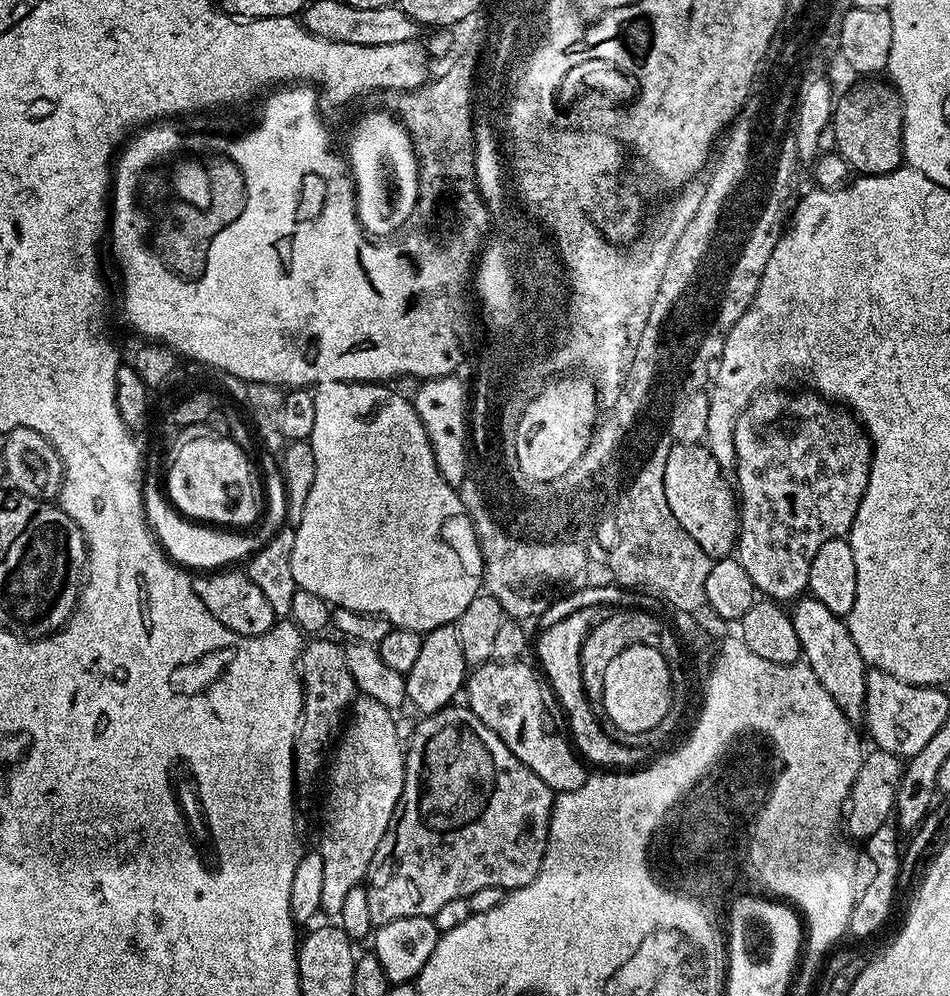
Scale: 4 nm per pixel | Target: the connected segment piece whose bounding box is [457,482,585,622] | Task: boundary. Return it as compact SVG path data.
M465 482L457 488L457 492L459 501L472 519L476 541L480 543L480 553L484 559L482 584L487 595L498 598L502 610L517 621L528 622L531 616L532 619L539 617L546 607L546 601L553 595L551 592L564 590L564 580L572 580L572 576L576 576L576 572L584 568L584 556L580 556L580 552L585 545L580 542L533 542L528 538L522 542L512 543L512 540L501 536L497 528L489 525L488 516L485 516L476 497L474 483Z

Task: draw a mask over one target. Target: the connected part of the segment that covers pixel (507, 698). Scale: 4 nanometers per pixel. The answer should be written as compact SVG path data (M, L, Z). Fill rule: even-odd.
M511 660L505 664L489 662L473 667L466 680L466 707L486 726L490 726L490 730L494 730L494 734L498 734L498 738L506 742L510 754L514 754L518 762L534 770L534 774L538 774L538 778L542 778L542 782L546 782L546 786L550 786L553 793L578 790L578 786L582 786L588 780L589 769L578 755L566 731L566 721L563 712L560 711L560 705L556 702L556 695L538 675L537 669L533 665L532 669L524 663L520 660Z

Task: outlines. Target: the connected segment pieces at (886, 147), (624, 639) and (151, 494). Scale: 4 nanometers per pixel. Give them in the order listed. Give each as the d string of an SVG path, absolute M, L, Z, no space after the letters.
M868 78L857 88L835 101L831 126L837 139L835 151L848 163L853 173L861 176L890 174L905 163L904 111L900 96L891 83Z
M612 610L608 617L602 622L598 622L586 634L586 642L582 642L582 654L580 655L580 665L582 666L582 682L584 683L584 693L594 710L594 714L600 717L600 724L622 746L631 748L651 749L652 736L641 734L635 736L626 730L618 730L614 722L606 716L606 706L604 705L604 675L609 668L610 662L622 654L622 650L630 650L630 646L650 646L651 648L659 645L662 634L665 632L665 625L660 625L659 615L645 610Z
M152 474L145 475L144 478L144 513L149 527L157 536L157 541L167 555L183 567L196 568L192 570L218 570L231 565L228 564L230 562L240 559L243 561L251 557L281 528L274 526L272 494L264 494L264 513L262 523L255 529L256 534L192 521L173 508L164 493L161 481L159 484Z

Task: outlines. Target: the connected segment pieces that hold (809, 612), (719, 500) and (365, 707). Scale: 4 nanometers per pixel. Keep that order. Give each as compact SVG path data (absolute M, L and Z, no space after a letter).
M800 598L791 605L790 615L794 630L798 634L800 651L808 669L818 678L822 690L834 698L842 714L850 721L860 722L864 719L864 699L866 698L866 657L859 653L857 637L847 628L839 616L830 614L822 602L811 598Z
M703 443L673 444L666 461L666 502L670 502L670 510L674 510L682 530L713 558L731 557L740 534L738 496L729 477L727 480L724 476L725 469Z
M363 694L357 695L350 709L350 719L339 733L338 743L335 745L330 767L327 769L328 805L324 808L324 833L321 834L318 844L318 850L322 854L322 871L326 874L322 882L320 903L321 913L325 917L327 915L332 918L339 917L346 894L350 894L350 890L359 888L365 883L368 867L374 858L374 850L378 850L378 842L382 842L400 801L404 785L405 755L405 749L398 742L396 722L390 709L382 706L382 702L374 698Z

